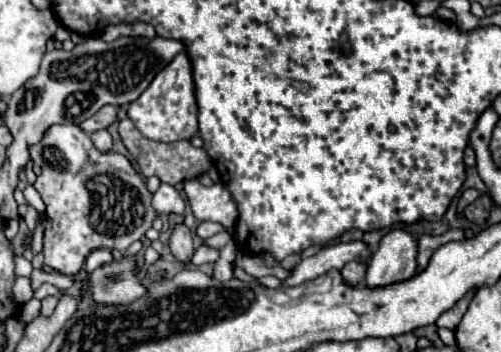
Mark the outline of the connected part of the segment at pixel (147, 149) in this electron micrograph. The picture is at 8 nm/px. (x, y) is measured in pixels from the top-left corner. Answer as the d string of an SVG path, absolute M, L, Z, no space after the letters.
M121 119L119 121L119 135L123 139L123 145L127 147L127 151L133 155L133 159L139 163L139 169L145 177L159 177L161 183L167 183L167 185L177 185L181 181L185 181L187 177L199 177L203 173L209 171L211 167L211 157L207 155L205 149L197 149L193 147L189 141L177 141L167 145L167 143L159 143L159 141L151 141L147 137L143 137L137 127L133 125L131 119Z

